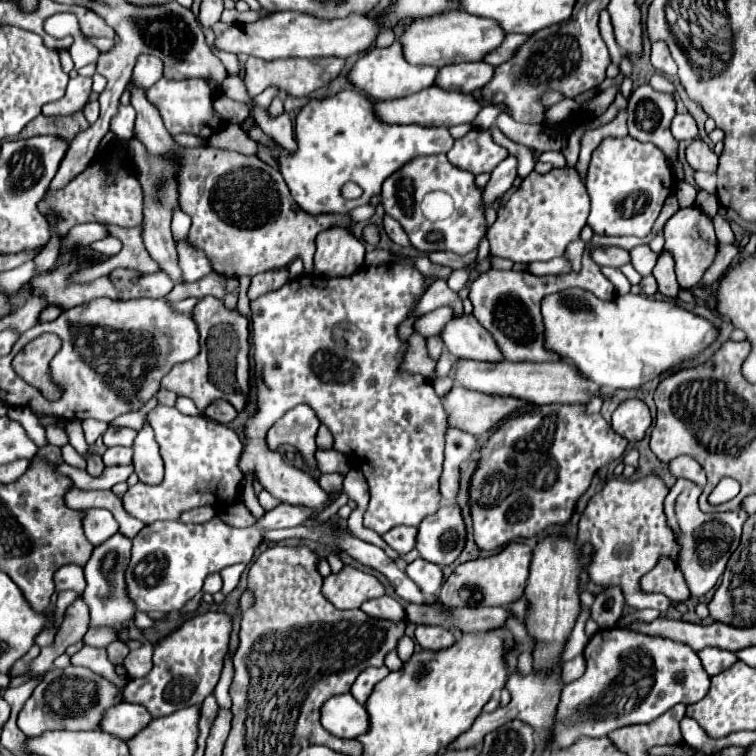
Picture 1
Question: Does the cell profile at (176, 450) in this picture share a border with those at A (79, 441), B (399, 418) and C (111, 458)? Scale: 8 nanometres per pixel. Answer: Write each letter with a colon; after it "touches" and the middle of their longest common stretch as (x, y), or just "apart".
A: apart
B: touches (239, 460)
C: apart

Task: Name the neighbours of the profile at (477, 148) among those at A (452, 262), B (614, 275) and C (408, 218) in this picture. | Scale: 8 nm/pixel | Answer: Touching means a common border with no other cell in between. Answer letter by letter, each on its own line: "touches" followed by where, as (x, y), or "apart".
A: apart
B: apart
C: touches (459, 167)

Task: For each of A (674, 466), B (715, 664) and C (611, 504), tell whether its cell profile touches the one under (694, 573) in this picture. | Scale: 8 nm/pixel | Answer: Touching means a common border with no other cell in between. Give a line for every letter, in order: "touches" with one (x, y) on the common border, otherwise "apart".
A: touches (691, 481)
B: apart
C: touches (669, 526)

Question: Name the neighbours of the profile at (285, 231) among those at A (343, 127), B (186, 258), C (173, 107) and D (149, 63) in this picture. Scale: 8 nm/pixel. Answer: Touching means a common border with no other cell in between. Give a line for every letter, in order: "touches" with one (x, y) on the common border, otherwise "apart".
A: touches (299, 206)
B: touches (205, 254)
C: touches (158, 112)
D: touches (136, 86)

